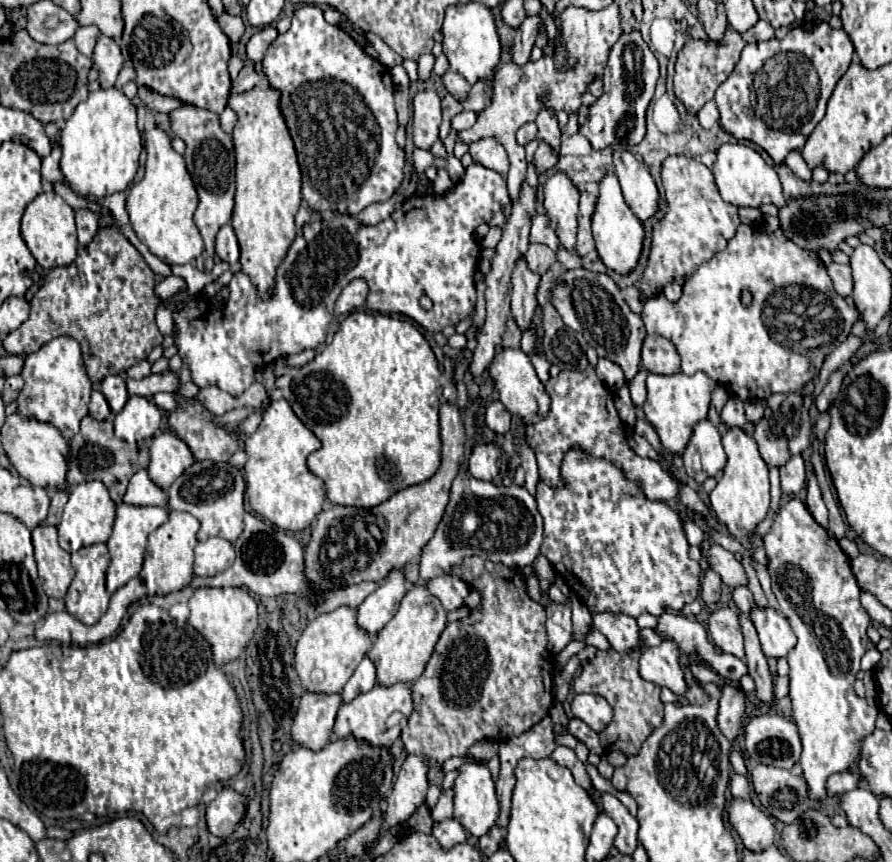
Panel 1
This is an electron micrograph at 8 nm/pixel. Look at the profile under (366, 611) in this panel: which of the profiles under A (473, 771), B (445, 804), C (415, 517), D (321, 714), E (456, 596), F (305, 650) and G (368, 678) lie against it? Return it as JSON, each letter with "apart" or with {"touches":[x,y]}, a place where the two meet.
{"A":"apart","B":"apart","C":{"touches":[389,572]},"D":"apart","E":"apart","F":{"touches":[361,627]},"G":"apart"}

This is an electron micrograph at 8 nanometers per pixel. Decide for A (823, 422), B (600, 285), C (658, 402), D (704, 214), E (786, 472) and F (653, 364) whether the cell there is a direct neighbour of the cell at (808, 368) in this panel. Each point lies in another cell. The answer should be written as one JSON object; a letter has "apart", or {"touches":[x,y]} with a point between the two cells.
{"A":"apart","B":{"touches":[643,323]},"C":{"touches":[699,371]},"D":{"touches":[713,256]},"E":"apart","F":{"touches":[671,343]}}

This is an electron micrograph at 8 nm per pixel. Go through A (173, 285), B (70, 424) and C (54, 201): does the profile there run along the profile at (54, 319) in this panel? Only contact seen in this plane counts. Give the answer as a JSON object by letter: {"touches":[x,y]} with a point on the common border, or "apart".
{"A":{"touches":[157,294]},"B":{"touches":[80,352]},"C":{"touches":[64,265]}}

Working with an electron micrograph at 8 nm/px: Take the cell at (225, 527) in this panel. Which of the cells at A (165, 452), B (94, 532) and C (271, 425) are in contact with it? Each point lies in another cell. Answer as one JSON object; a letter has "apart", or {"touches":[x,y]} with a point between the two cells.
{"A":{"touches":[180,475]},"B":"apart","C":{"touches":[245,487]}}

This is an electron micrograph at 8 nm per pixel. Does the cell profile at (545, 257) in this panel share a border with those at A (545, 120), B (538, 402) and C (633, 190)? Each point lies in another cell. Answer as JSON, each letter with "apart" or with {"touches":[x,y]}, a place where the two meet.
{"A":"apart","B":"apart","C":"apart"}

